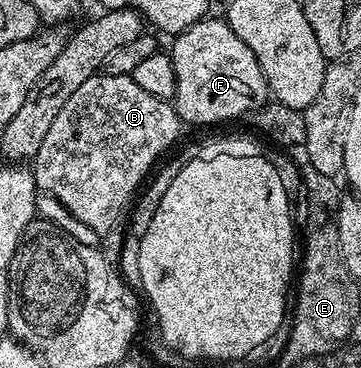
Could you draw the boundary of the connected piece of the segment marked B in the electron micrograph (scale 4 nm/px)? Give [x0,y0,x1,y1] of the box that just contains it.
[30,72,182,232]

